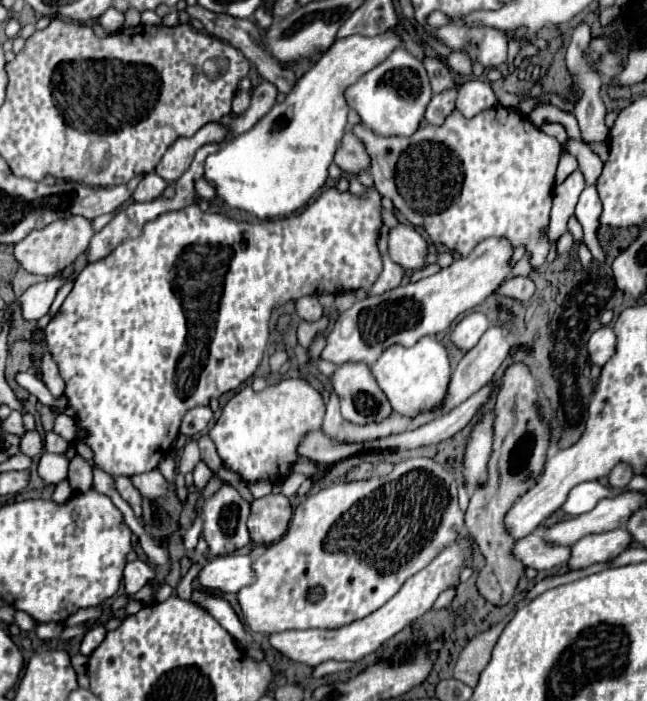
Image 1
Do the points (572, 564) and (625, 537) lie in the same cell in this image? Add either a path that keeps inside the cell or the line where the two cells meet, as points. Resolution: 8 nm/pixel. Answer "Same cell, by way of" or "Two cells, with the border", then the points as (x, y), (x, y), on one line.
Same cell, by way of (601, 540)

